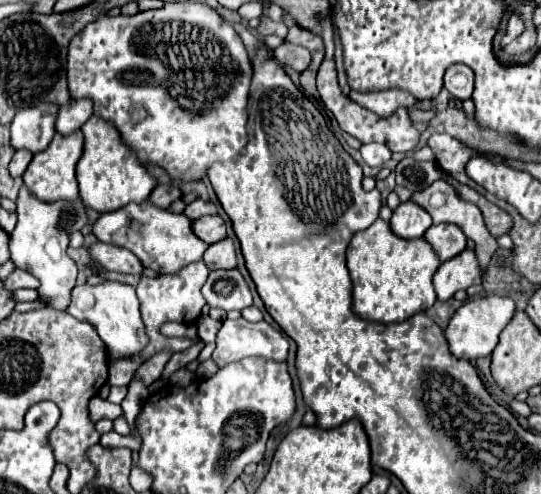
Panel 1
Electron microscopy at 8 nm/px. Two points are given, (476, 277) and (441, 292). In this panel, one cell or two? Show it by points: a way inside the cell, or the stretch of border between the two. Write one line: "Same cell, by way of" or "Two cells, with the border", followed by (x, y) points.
Same cell, by way of (459, 275)

